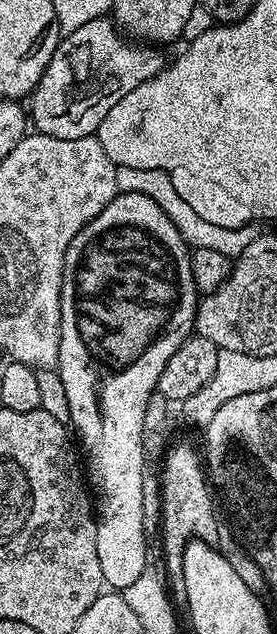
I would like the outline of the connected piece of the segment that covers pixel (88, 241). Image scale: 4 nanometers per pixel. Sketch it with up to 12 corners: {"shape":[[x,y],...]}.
{"shape":[[157,201],[73,237],[57,370],[104,584],[148,570],[142,422],[192,338],[192,248]]}

